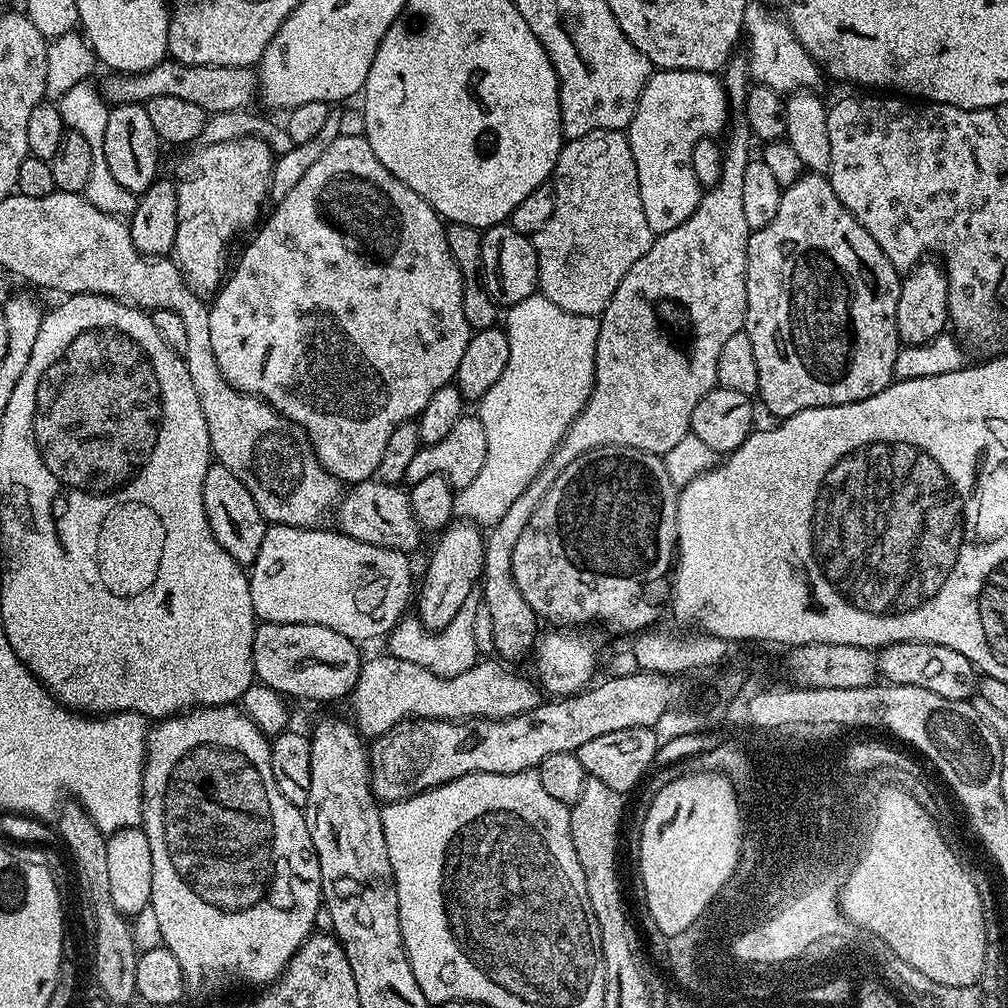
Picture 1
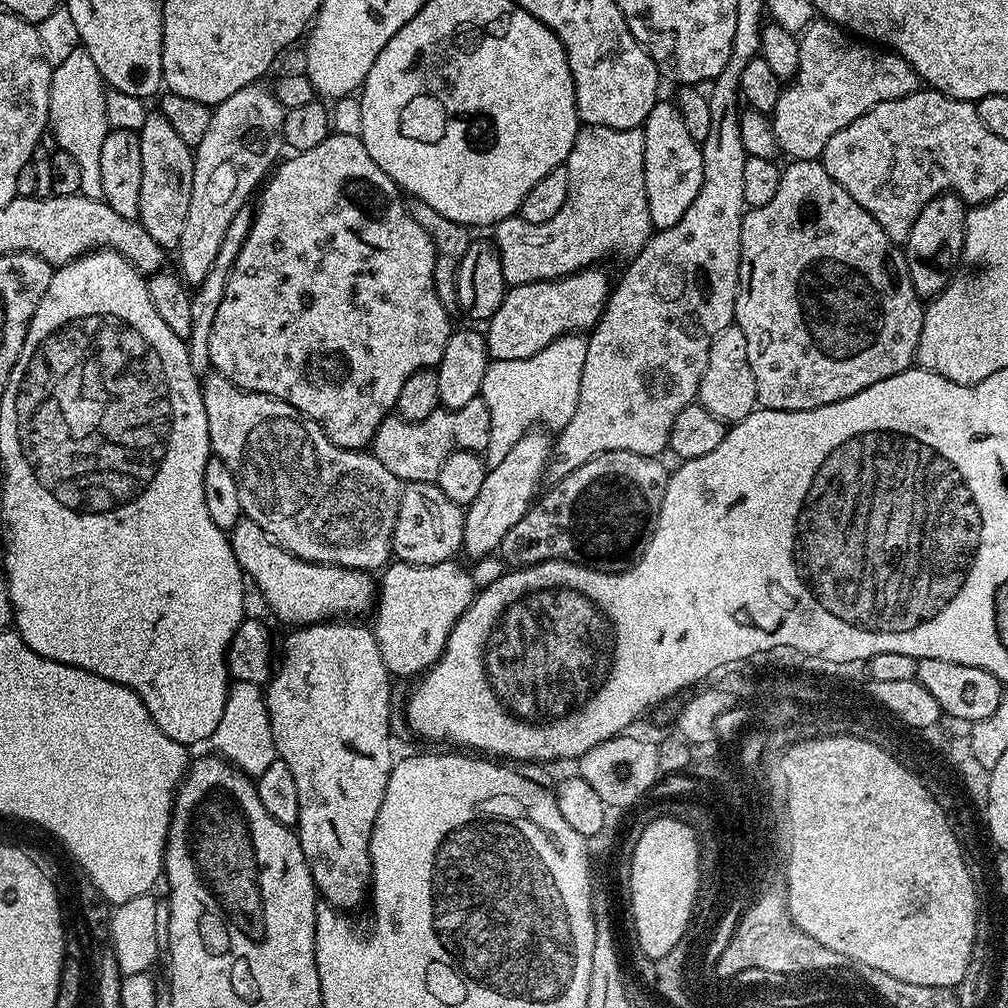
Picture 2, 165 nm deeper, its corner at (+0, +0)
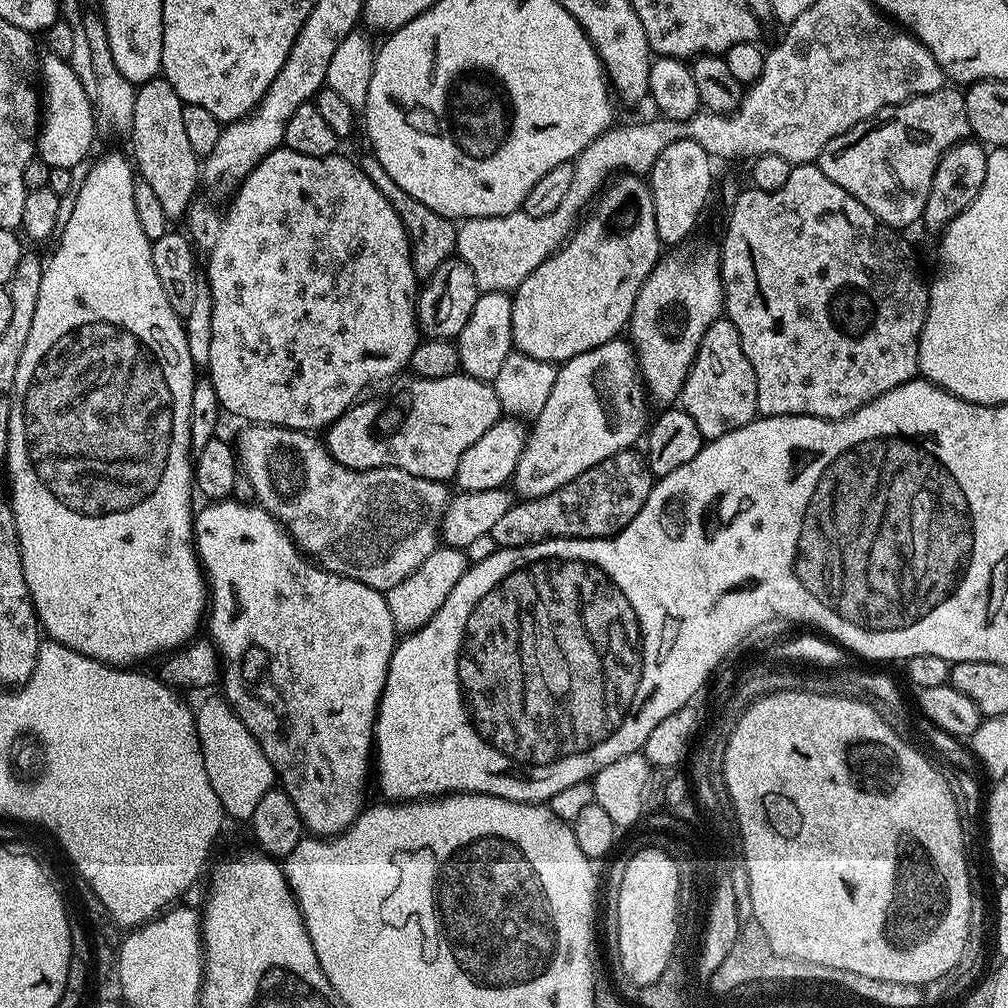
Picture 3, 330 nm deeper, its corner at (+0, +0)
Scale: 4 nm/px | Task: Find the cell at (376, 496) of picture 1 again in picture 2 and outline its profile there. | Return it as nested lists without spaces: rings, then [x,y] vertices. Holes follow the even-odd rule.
[[[435,482],[403,485],[398,518],[392,531],[392,555],[397,561],[416,567],[451,561],[464,546],[464,513],[461,505],[450,502]]]

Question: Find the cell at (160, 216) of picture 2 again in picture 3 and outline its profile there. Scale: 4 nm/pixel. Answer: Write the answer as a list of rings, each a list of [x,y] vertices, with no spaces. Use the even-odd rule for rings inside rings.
[[[163,78],[148,80],[136,88],[134,116],[130,138],[132,138],[131,159],[138,169],[139,179],[145,180],[162,205],[163,213],[169,221],[183,221],[188,209],[194,203],[192,195],[196,184],[202,180],[202,164],[190,147],[186,129],[182,123],[182,110],[185,103],[178,98],[174,86]]]

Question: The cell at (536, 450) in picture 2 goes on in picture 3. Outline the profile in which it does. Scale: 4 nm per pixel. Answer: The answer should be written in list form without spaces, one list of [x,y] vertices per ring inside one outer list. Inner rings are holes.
[[[617,338],[606,342],[602,346],[598,346],[594,350],[586,350],[582,354],[578,354],[574,358],[563,361],[557,367],[556,377],[554,378],[554,386],[550,390],[550,398],[546,398],[546,406],[542,406],[542,410],[531,421],[530,431],[527,433],[524,441],[524,449],[522,450],[522,458],[518,458],[518,466],[514,470],[510,484],[514,489],[515,495],[520,498],[533,500],[542,494],[550,494],[550,490],[558,490],[558,486],[566,486],[566,482],[574,482],[574,478],[578,478],[578,474],[582,474],[586,470],[590,470],[590,466],[598,466],[598,462],[606,462],[606,458],[610,458],[619,452],[627,452],[633,447],[632,444],[636,439],[643,437],[646,432],[646,420],[644,424],[644,400],[646,401],[646,392],[642,387],[640,379],[640,365],[636,362],[636,350],[632,347],[627,339]]]

